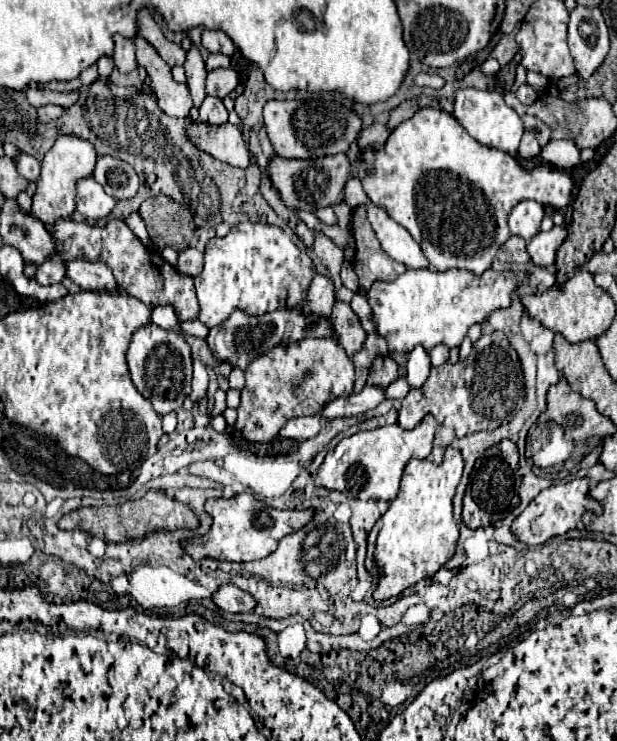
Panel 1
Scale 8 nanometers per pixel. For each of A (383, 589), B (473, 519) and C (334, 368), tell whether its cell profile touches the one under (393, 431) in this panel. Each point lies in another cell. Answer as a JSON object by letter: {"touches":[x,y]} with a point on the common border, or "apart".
{"A":{"touches":[403,472]},"B":"apart","C":"apart"}

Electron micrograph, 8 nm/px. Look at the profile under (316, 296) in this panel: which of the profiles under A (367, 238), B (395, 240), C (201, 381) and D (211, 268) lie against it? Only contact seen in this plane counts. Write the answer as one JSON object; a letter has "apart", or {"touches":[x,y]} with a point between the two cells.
{"A":"apart","B":"apart","C":"apart","D":{"touches":[307,289]}}

